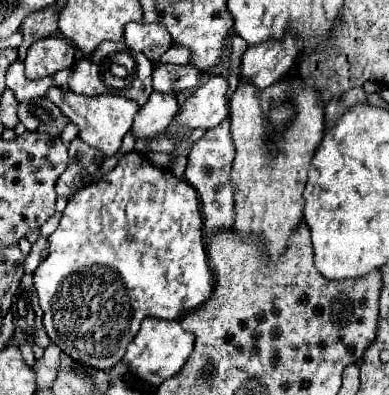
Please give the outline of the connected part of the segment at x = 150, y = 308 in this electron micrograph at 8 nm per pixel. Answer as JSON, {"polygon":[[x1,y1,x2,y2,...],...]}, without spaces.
{"polygon":[[135,151,127,153,113,171,105,173,97,183,89,183,87,187,79,189,73,197,69,197,67,207,61,215,59,227,53,231,53,235,49,235,49,255,37,267,33,279,35,279,35,289,39,295,41,309,45,313,43,323,45,323,45,329,47,329,51,341,61,351,69,353,69,357,73,357,75,361,85,361,85,365,93,365,95,369,109,371,113,365,117,365,123,359,127,345,137,335,139,325,145,317,157,317,157,319,169,319,169,321,181,319,181,317,185,317,185,313,201,307,211,297,213,275,211,275,211,267,207,263,207,249,205,249,205,241,203,241,203,221,201,221,199,197,197,197,195,189,187,181,177,179,171,171,157,169,155,165,151,165,145,155,135,153]]}

